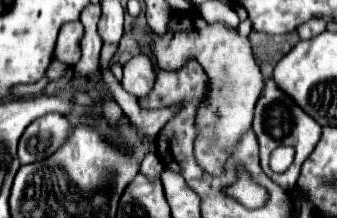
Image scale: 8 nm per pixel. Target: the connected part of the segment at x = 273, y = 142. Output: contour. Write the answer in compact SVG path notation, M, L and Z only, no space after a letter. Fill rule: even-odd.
M273 78L265 82L265 90L255 106L255 120L253 120L253 132L257 136L257 142L259 142L259 148L261 148L261 168L265 170L265 174L275 182L279 184L281 188L285 190L291 190L299 178L299 170L301 170L301 164L305 162L305 158L313 152L313 148L317 146L319 142L319 136L321 136L321 126L309 116L305 114L285 92L281 92ZM277 146L293 146L295 148L295 162L289 166L287 172L283 174L275 174L271 168L269 168L269 156L271 152L277 148Z

